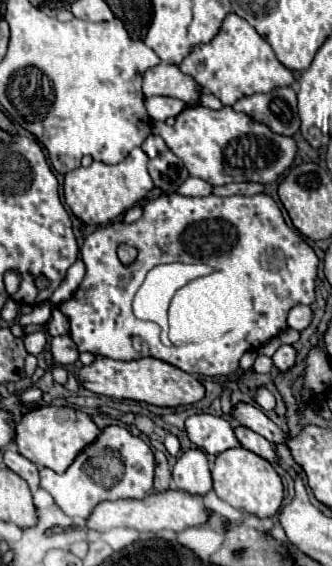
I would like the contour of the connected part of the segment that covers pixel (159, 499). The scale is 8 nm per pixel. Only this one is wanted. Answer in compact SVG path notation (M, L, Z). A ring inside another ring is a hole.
M167 490L163 494L155 492L155 494L147 496L145 500L103 502L93 510L93 514L85 526L93 528L97 532L105 532L115 526L131 526L135 530L151 530L151 532L161 532L161 530L181 532L189 526L199 526L205 520L207 520L207 510L205 510L201 496L193 496L193 494L187 494L181 490Z

